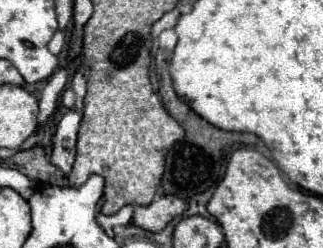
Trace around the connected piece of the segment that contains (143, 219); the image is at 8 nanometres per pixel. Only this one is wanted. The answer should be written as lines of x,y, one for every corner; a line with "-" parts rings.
162,196
158,200
154,200
150,206
136,208
130,224
138,226
142,230
148,230
148,232
160,232
172,218
180,216
184,210
186,210
186,202
182,202
180,198

